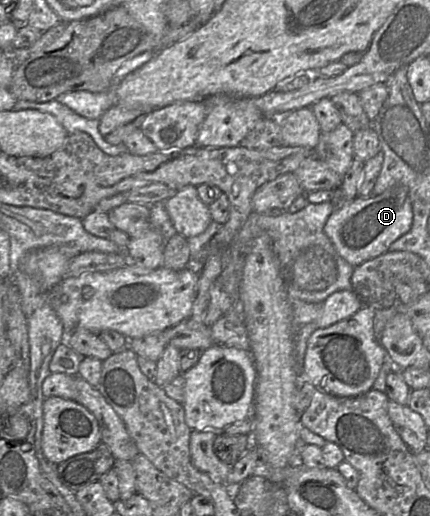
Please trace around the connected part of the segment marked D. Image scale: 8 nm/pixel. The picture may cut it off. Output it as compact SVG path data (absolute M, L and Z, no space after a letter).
M397 184L379 195L357 196L345 201L330 215L324 232L339 255L351 265L357 266L388 251L389 246L410 229L412 218L408 187Z

